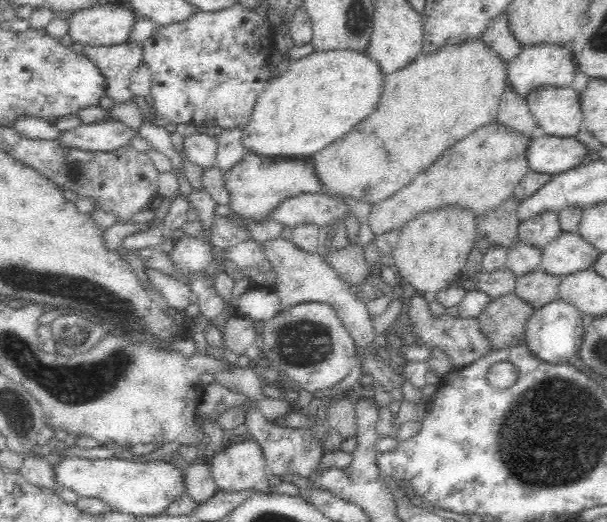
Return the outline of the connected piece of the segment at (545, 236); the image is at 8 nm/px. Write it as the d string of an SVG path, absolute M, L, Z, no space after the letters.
M544 210L541 214L520 222L518 226L519 239L535 246L544 247L561 232L557 210Z

